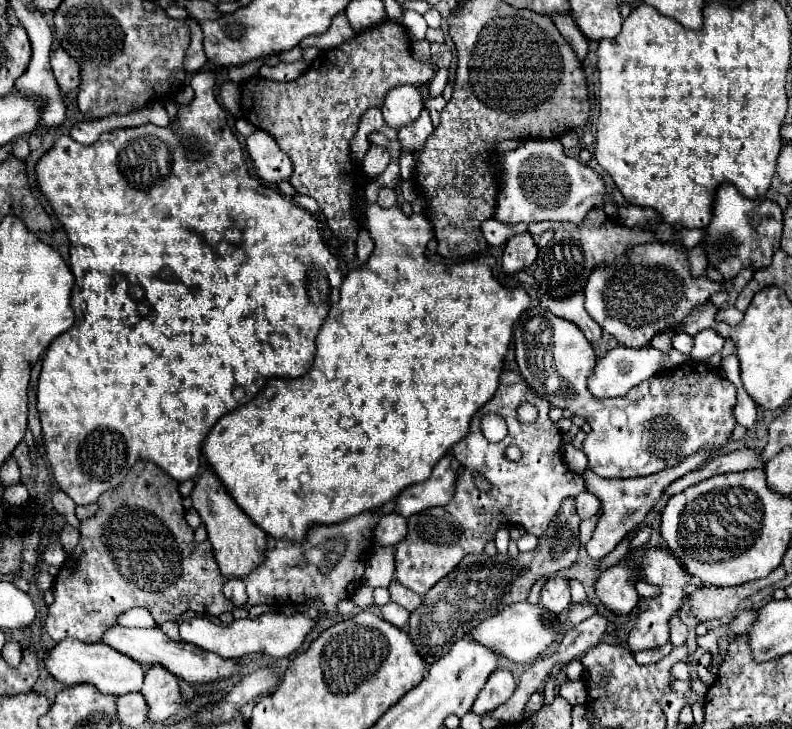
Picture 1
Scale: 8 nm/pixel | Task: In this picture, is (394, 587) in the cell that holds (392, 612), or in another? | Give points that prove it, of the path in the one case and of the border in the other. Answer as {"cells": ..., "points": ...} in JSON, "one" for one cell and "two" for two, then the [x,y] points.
{"cells":"two","points":[[391,601],[396,602],[397,604],[399,604],[399,606],[402,606],[403,608],[405,608],[405,610],[408,610],[410,613]]}

